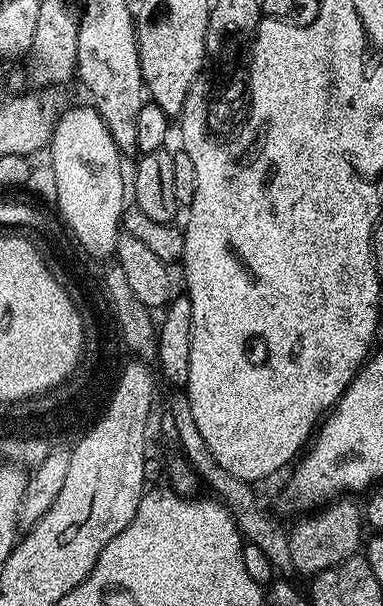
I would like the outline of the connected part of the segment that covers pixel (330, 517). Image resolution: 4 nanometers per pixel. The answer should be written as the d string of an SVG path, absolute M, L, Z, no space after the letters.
M334 499L318 508L306 512L288 530L291 558L298 574L316 575L334 569L347 559L358 556L363 545L363 509L353 499Z

